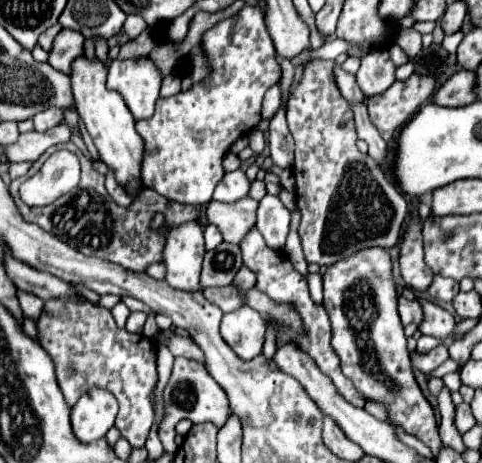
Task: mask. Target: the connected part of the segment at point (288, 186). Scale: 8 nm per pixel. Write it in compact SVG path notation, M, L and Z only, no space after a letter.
M272 166L270 169L271 172L277 174L280 179L280 183L282 183L283 187L288 191L295 190L295 178L292 175L291 170L289 169L280 169L278 166Z

